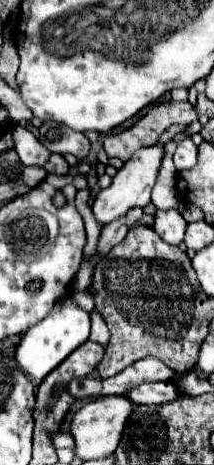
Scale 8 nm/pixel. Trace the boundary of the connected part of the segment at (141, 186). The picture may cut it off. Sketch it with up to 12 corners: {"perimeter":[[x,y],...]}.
{"perimeter":[[165,149],[135,151],[91,209],[101,227],[145,207]]}

